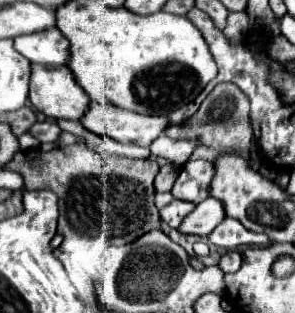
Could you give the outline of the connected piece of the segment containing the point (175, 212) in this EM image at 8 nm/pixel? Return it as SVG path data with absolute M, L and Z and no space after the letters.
M172 200L166 208L160 210L160 216L166 224L170 224L172 228L178 228L182 224L182 220L194 210L194 204L184 202L184 200Z

